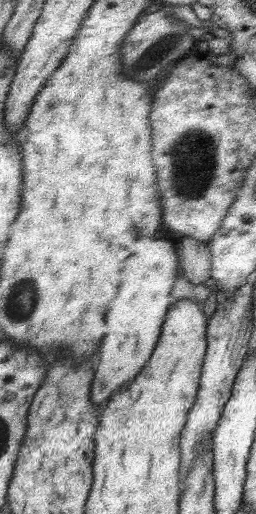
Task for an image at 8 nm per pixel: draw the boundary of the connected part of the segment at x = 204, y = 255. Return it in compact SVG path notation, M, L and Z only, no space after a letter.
M182 237L177 246L183 275L191 283L205 283L207 279L212 277L211 255L208 246L208 244L192 237Z

